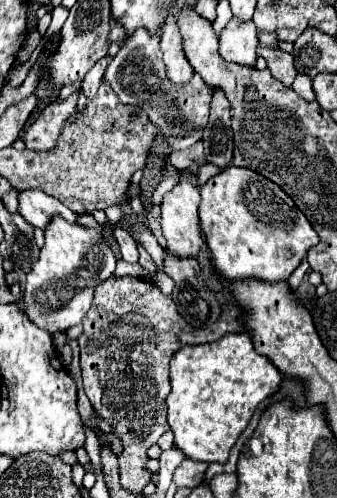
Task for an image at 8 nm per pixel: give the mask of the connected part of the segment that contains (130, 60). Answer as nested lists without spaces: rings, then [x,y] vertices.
[[[138,29],[132,37],[128,37],[118,55],[108,65],[104,79],[110,83],[120,103],[138,105],[146,111],[150,121],[158,127],[160,135],[174,151],[188,149],[202,139],[202,131],[208,125],[212,89],[208,89],[198,73],[194,73],[186,87],[174,87],[166,77],[158,35],[150,35],[146,29]]]

